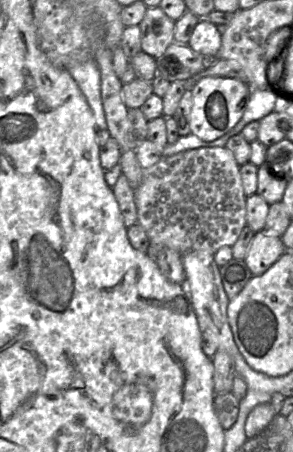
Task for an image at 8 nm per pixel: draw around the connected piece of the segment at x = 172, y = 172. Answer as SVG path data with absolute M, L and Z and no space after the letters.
M216 147L191 149L169 157L162 156L156 164L143 169L141 184L135 190L135 204L138 217L137 224L145 230L149 242L164 245L181 255L194 250L206 251L214 254L222 247L232 247L238 240L243 229L247 226L246 200L247 197L244 193L240 174L240 165L237 163L233 153L228 148Z

